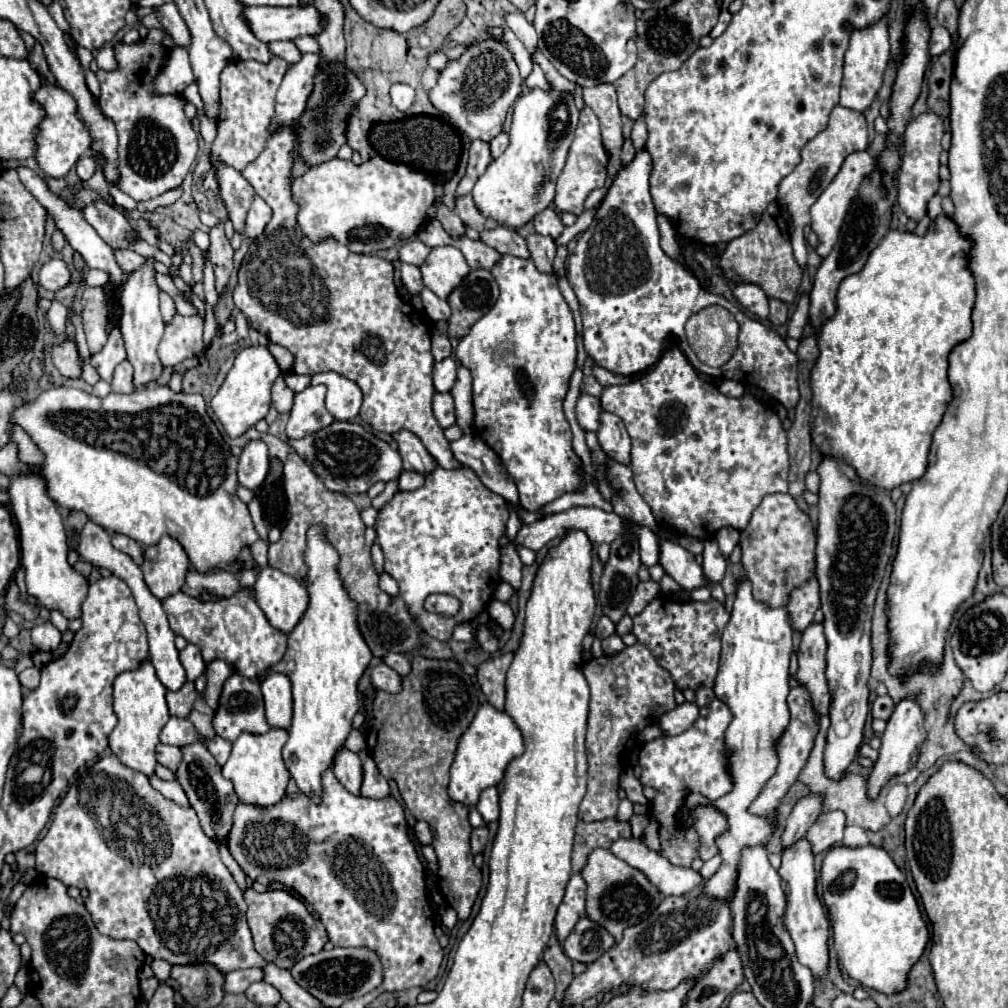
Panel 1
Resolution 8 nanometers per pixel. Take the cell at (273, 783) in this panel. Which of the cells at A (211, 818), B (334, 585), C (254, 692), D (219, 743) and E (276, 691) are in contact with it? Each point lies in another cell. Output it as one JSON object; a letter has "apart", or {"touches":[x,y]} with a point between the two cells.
{"A":{"touches":[231,781]},"B":{"touches":[283,758]},"C":{"touches":[250,733]},"D":{"touches":[229,755]},"E":{"touches":[279,727]}}

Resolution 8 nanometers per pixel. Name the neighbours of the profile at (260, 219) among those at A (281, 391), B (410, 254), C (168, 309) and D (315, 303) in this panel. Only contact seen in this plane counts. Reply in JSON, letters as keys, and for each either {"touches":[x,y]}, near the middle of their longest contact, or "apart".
{"A":"apart","B":"apart","C":"apart","D":{"touches":[271,216]}}

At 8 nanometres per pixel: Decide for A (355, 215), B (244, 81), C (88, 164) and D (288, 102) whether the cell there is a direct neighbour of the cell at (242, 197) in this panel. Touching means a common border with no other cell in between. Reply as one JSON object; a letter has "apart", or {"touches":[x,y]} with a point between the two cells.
{"A":"apart","B":{"touches":[227,165]},"C":"apart","D":"apart"}

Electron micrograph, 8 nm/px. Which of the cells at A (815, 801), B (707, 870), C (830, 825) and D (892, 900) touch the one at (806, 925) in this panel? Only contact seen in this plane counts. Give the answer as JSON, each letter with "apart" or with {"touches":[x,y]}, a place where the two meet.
{"A":{"touches":[793,842]},"B":"apart","C":{"touches":[811,845]},"D":{"touches":[825,911]}}

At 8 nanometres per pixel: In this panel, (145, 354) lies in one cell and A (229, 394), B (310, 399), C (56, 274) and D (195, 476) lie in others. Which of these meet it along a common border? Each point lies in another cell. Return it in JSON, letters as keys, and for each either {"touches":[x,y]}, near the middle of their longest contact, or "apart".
{"A":"apart","B":"apart","C":"apart","D":{"touches":[146,386]}}

